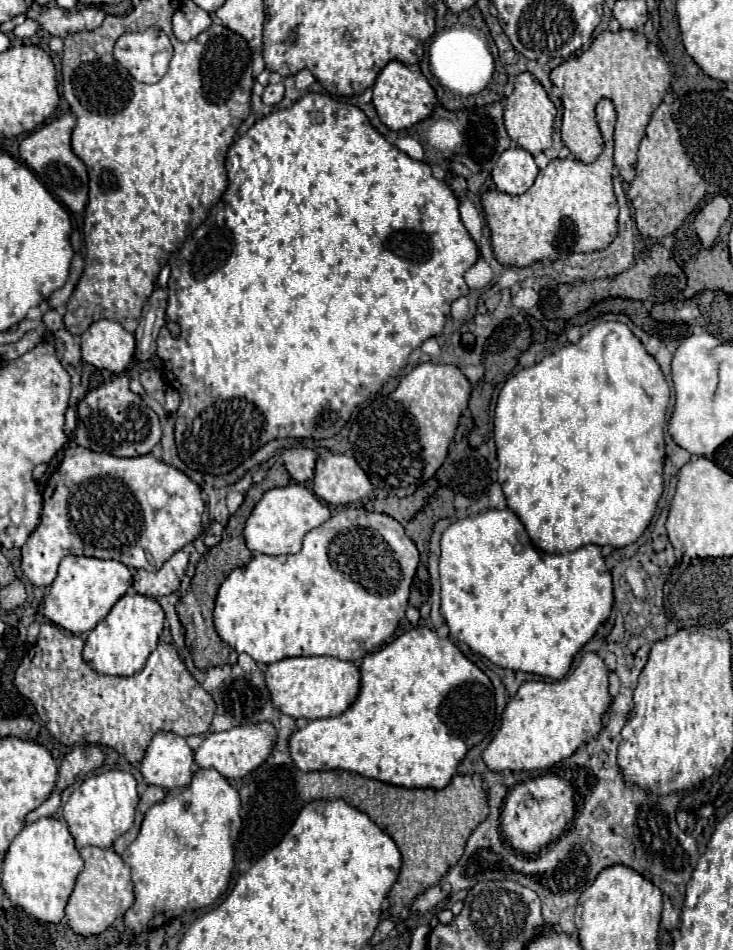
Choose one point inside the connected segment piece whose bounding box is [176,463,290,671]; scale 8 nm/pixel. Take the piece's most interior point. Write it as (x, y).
(195, 610)

